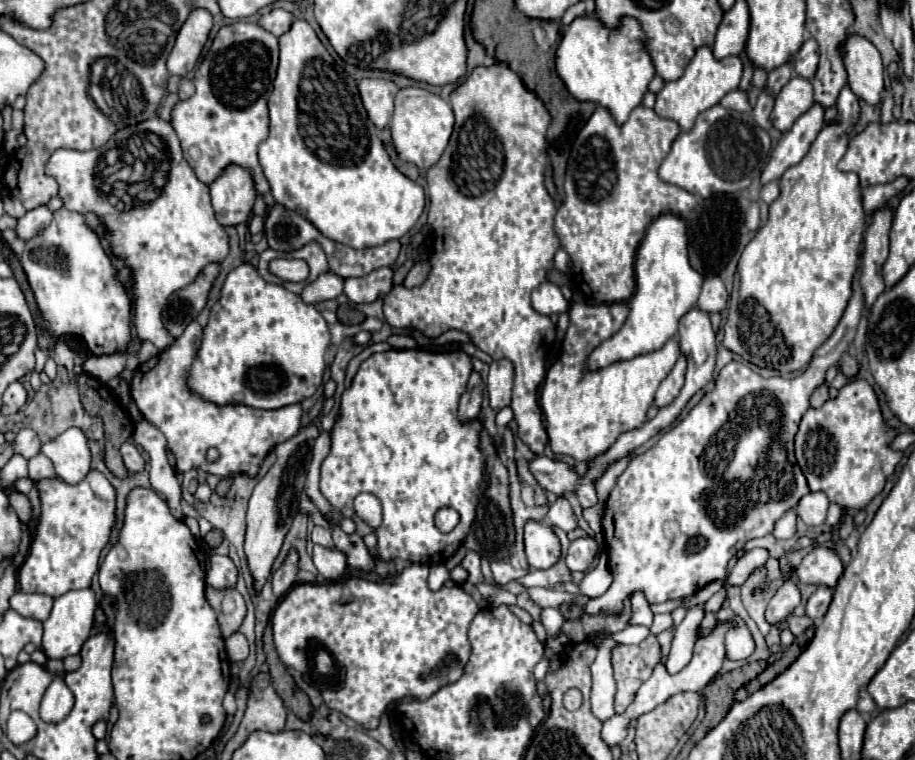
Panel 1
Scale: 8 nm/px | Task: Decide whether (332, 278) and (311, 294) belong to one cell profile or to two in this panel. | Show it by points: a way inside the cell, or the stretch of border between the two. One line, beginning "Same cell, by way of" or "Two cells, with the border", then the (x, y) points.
Same cell, by way of (321, 285)

